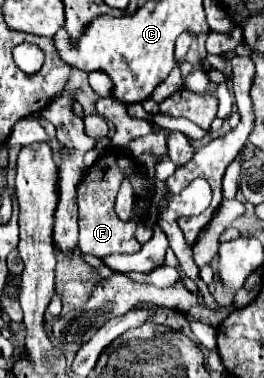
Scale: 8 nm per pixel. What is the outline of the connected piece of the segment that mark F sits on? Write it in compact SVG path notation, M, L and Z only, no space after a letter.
M114 148L114 150L110 150L110 154L102 154L102 158L86 172L86 178L78 186L78 208L80 208L80 242L78 242L78 246L80 246L80 252L104 258L114 252L134 254L140 250L140 242L134 238L134 230L138 226L138 220L142 220L142 216L134 210L134 220L122 222L114 212L114 200L116 200L118 188L126 176L130 176L136 192L138 192L138 186L146 184L146 178L142 178L142 172L138 172L136 160L130 156L130 152L126 154L124 148Z

